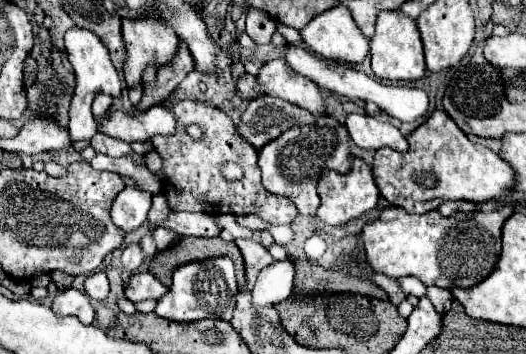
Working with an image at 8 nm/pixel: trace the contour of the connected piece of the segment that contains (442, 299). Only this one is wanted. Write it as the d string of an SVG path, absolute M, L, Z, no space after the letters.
M430 286L430 288L426 288L426 298L434 304L438 314L444 314L444 312L450 310L450 304L452 304L450 290L444 290L444 288L438 288L438 286Z

